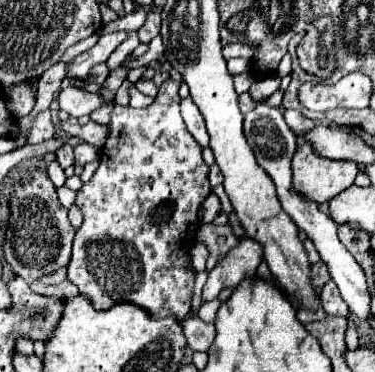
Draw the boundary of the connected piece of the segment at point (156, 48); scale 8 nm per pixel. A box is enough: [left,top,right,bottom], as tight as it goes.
[137,35,163,67]

